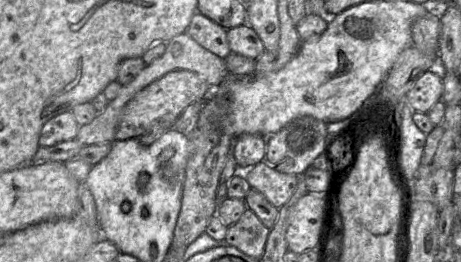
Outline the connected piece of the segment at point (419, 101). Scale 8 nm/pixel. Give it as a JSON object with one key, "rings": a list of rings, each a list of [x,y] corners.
{"rings":[[[432,69],[423,73],[406,95],[413,111],[428,113],[433,105],[442,100],[443,82],[441,71]]]}

